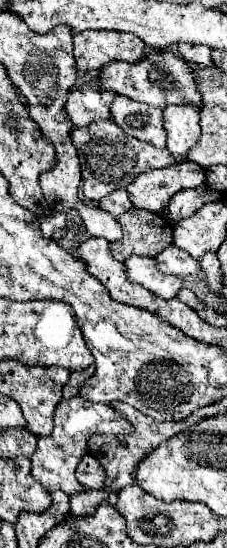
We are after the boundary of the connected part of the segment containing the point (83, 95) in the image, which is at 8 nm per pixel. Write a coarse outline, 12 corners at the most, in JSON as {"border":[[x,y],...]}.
{"border":[[98,79],[69,93],[65,105],[75,127],[111,117],[117,93]]}

